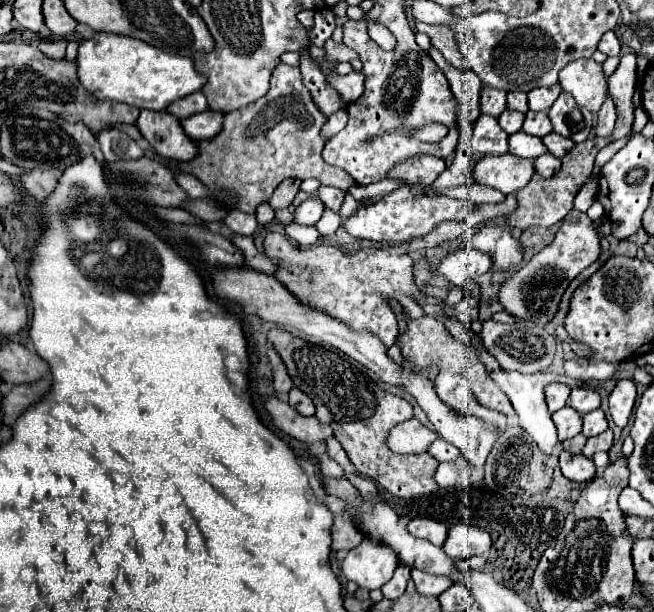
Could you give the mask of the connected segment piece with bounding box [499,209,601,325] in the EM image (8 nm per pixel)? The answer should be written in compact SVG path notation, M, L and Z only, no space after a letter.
M571 209L567 213L567 217L561 221L555 241L549 247L545 247L543 251L539 251L531 261L527 261L501 287L499 301L503 303L505 311L515 315L517 319L535 321L539 325L545 325L555 315L561 295L567 289L569 281L575 279L587 265L595 263L597 257L601 255L599 243L601 243L601 235L597 231L597 225L587 217L587 213Z

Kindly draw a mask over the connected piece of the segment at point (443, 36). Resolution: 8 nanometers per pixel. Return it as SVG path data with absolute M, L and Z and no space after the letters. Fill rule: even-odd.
M415 21L415 27L417 27L417 31L429 35L433 47L443 53L443 57L447 59L449 65L453 65L459 71L467 69L467 61L463 61L463 55L457 53L459 49L457 49L455 33L453 33L451 27L447 27L447 25L427 25L427 23L421 23L421 21Z

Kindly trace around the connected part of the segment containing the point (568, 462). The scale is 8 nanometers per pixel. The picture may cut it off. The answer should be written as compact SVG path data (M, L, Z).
M561 451L559 453L559 465L561 471L567 479L575 481L575 483L583 483L583 481L591 481L595 477L595 465L591 459L587 459L585 455L575 455L569 451Z

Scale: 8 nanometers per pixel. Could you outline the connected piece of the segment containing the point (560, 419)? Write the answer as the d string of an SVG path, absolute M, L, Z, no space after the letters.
M569 405L555 411L553 421L555 421L555 427L559 431L559 441L571 439L577 433L581 433L581 415L577 411L573 411Z

